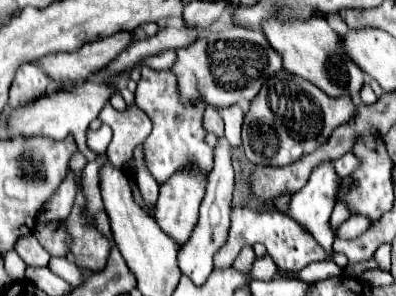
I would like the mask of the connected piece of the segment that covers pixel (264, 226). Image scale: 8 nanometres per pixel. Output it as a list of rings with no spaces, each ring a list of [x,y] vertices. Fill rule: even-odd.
[[[231,207],[229,235],[227,235],[227,241],[215,253],[213,267],[215,269],[233,267],[233,261],[239,255],[239,251],[243,247],[253,247],[255,243],[263,243],[267,247],[267,251],[271,253],[271,259],[275,261],[275,265],[283,271],[301,271],[309,263],[329,261],[327,251],[321,245],[317,245],[309,233],[301,231],[301,227],[297,227],[289,217],[285,217],[281,213],[255,213],[249,207]]]

